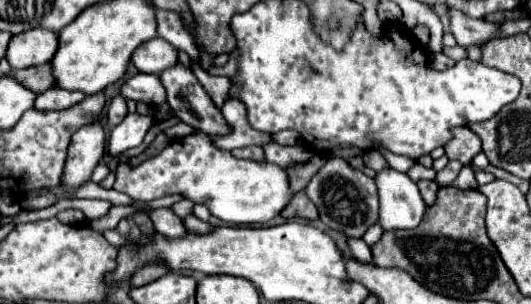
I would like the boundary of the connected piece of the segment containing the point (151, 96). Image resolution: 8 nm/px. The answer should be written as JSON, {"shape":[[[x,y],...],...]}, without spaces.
{"shape":[[[137,73],[135,77],[127,79],[121,87],[121,95],[135,103],[143,101],[149,107],[157,107],[167,101],[167,93],[159,75],[147,75],[147,73]]]}

